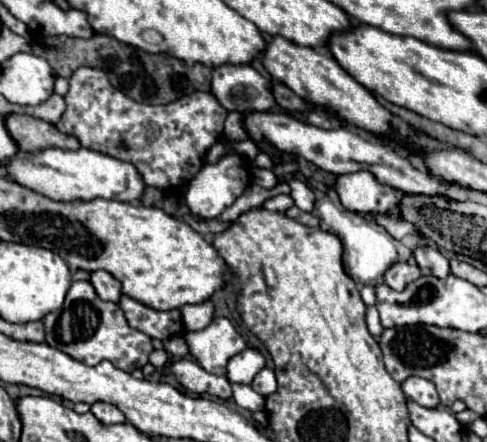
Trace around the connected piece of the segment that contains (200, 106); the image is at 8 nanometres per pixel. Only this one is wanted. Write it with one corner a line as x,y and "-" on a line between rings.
78,67
64,101
66,111
56,123
58,131
78,137
82,147
132,163
144,183
156,189
186,185
202,169
204,155
220,139
228,115
222,103
206,91
194,91
166,105
138,103
112,87
106,71
98,67

